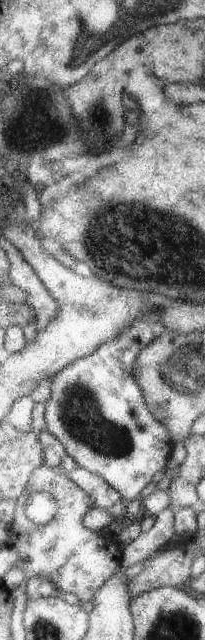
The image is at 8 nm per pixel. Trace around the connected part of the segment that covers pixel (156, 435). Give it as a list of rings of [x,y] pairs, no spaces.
[[[155,317],[138,320],[134,326],[124,327],[124,332],[120,332],[114,340],[104,342],[90,356],[84,356],[63,368],[49,386],[51,396],[45,403],[46,429],[62,442],[67,454],[78,467],[102,476],[122,495],[124,502],[138,498],[140,492],[152,482],[152,478],[160,470],[164,471],[173,448],[170,430],[156,420],[150,408],[146,406],[144,392],[134,376],[136,358],[142,354],[144,348],[148,348],[148,344],[166,331],[166,324]]]

